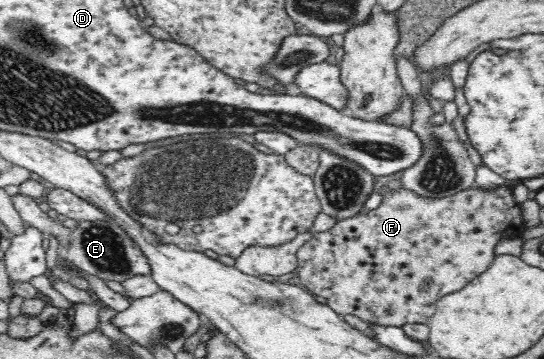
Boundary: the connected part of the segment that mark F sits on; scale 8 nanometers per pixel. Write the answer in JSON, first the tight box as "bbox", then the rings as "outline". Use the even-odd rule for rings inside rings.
{"bbox":[296,181,525,327],"outline":[[[503,181],[501,186],[492,188],[491,190],[473,186],[468,190],[458,192],[458,194],[446,196],[446,198],[432,199],[422,198],[409,190],[402,190],[393,185],[387,187],[383,190],[382,204],[378,208],[369,210],[366,214],[360,213],[358,216],[336,221],[328,231],[313,234],[313,237],[298,249],[298,266],[296,272],[299,280],[313,294],[324,298],[326,300],[325,305],[335,310],[342,317],[354,315],[382,326],[403,327],[410,323],[425,324],[434,314],[435,304],[438,300],[443,296],[452,294],[452,292],[462,290],[466,284],[474,280],[477,276],[480,276],[490,266],[490,263],[496,256],[494,247],[500,239],[513,238],[525,229],[519,204],[512,197],[511,191],[512,187],[509,185],[509,182]]]}

